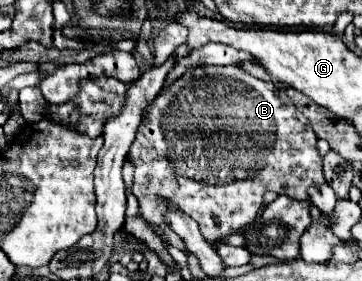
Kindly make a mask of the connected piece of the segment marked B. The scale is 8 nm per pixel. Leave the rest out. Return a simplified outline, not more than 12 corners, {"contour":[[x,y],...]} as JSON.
{"contour":[[187,70],[129,150],[131,194],[189,254],[309,200],[317,134],[273,82]]}

